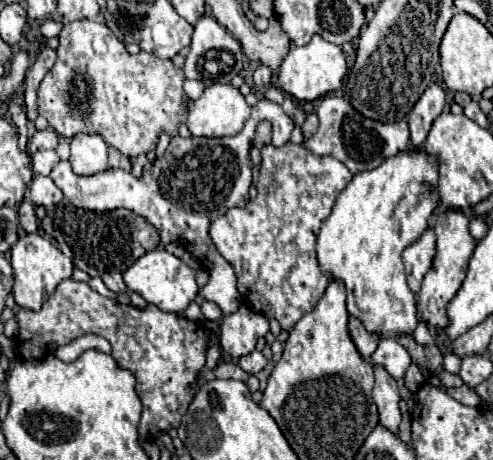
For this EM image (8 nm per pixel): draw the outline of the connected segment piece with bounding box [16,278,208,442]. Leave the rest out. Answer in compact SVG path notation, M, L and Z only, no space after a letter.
M72 278L56 286L56 290L42 304L40 312L20 308L16 318L20 328L16 340L20 338L24 342L16 344L16 348L24 360L38 360L48 352L50 344L60 348L84 334L108 338L112 344L112 358L120 368L130 370L136 378L136 394L142 400L142 418L138 424L140 442L146 440L146 434L154 436L158 432L178 428L180 418L186 414L190 400L198 390L196 376L206 362L208 340L200 324L190 322L184 316L162 312L154 304L140 310L132 304L104 298L86 282L76 282Z

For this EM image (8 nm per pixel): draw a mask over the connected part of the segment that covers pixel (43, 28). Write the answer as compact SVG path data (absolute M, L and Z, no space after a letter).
M44 20L44 22L40 24L40 34L44 34L46 38L54 38L54 36L58 36L60 30L62 30L62 24L56 22L56 20Z

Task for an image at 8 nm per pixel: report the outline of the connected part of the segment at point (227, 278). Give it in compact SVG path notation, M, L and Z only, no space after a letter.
M262 98L256 106L252 106L252 116L244 124L242 132L232 138L172 138L170 146L162 160L154 162L150 170L144 170L142 178L132 176L126 170L106 170L96 176L76 176L70 168L70 162L58 162L50 178L62 190L62 194L76 206L84 210L116 210L128 208L136 214L144 216L152 222L162 236L162 242L182 244L192 256L200 260L200 264L210 272L210 280L204 288L200 288L200 296L204 300L216 302L224 316L238 310L242 296L236 290L236 276L232 266L222 258L222 254L214 248L210 240L210 224L228 212L230 208L242 206L248 202L248 188L252 182L252 162L250 162L250 146L256 132L256 126L262 120L290 120L282 106Z

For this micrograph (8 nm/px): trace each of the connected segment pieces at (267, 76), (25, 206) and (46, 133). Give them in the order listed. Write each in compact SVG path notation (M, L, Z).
M258 66L256 70L254 70L254 84L258 86L258 88L262 88L262 86L268 86L272 82L272 70L268 68L268 66Z
M24 200L20 206L18 206L18 220L22 224L22 228L32 234L38 230L38 224L36 224L36 214L34 214L34 204Z
M52 128L46 130L36 130L28 143L28 151L30 154L44 148L56 148L58 146L58 134Z

